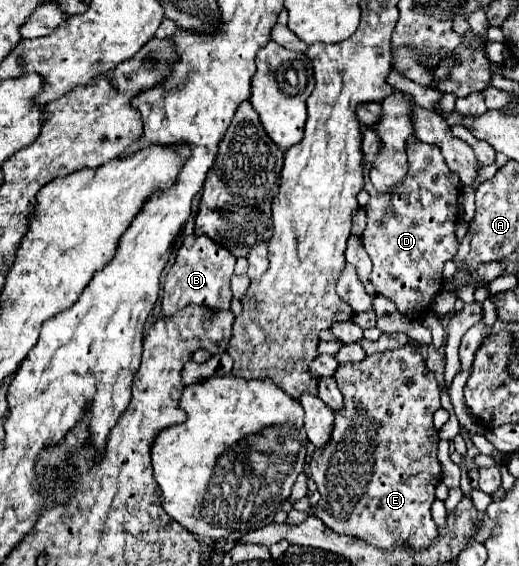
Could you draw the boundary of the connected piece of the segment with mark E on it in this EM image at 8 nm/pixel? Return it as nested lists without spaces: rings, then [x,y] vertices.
[[[402,345],[394,351],[368,355],[364,361],[358,363],[344,363],[342,367],[336,369],[334,379],[338,381],[338,387],[344,395],[344,407],[334,411],[334,433],[330,437],[330,445],[326,445],[326,449],[314,449],[312,453],[310,475],[316,481],[318,491],[322,495],[320,501],[316,503],[316,517],[320,517],[332,531],[360,537],[378,549],[394,549],[394,545],[410,545],[410,549],[428,549],[438,539],[438,527],[430,517],[430,505],[436,499],[434,489],[442,481],[442,463],[438,461],[438,429],[432,423],[432,413],[440,407],[440,385],[434,379],[434,373],[424,365],[418,347]]]

